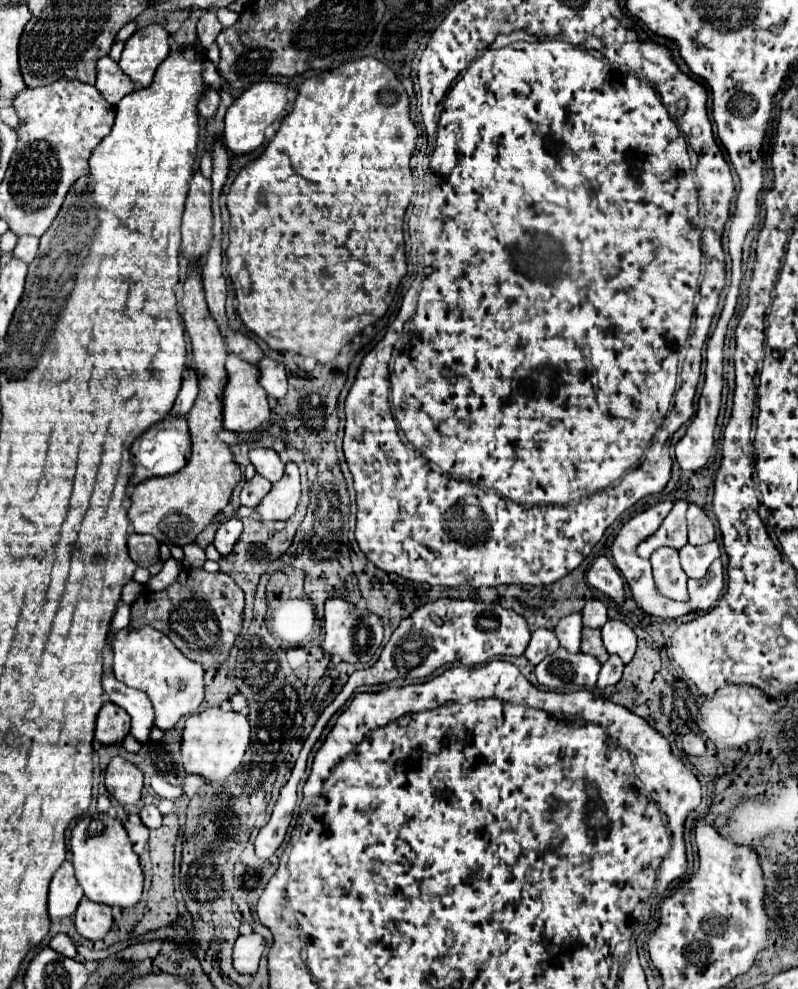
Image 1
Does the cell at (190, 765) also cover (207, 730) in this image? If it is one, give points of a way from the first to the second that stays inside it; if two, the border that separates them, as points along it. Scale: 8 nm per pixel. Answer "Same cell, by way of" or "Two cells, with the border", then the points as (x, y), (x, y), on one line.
Same cell, by way of (200, 748)

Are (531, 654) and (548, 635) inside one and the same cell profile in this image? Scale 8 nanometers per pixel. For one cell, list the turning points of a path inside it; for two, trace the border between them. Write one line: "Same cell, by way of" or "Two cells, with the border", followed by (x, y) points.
Same cell, by way of (534, 640)

